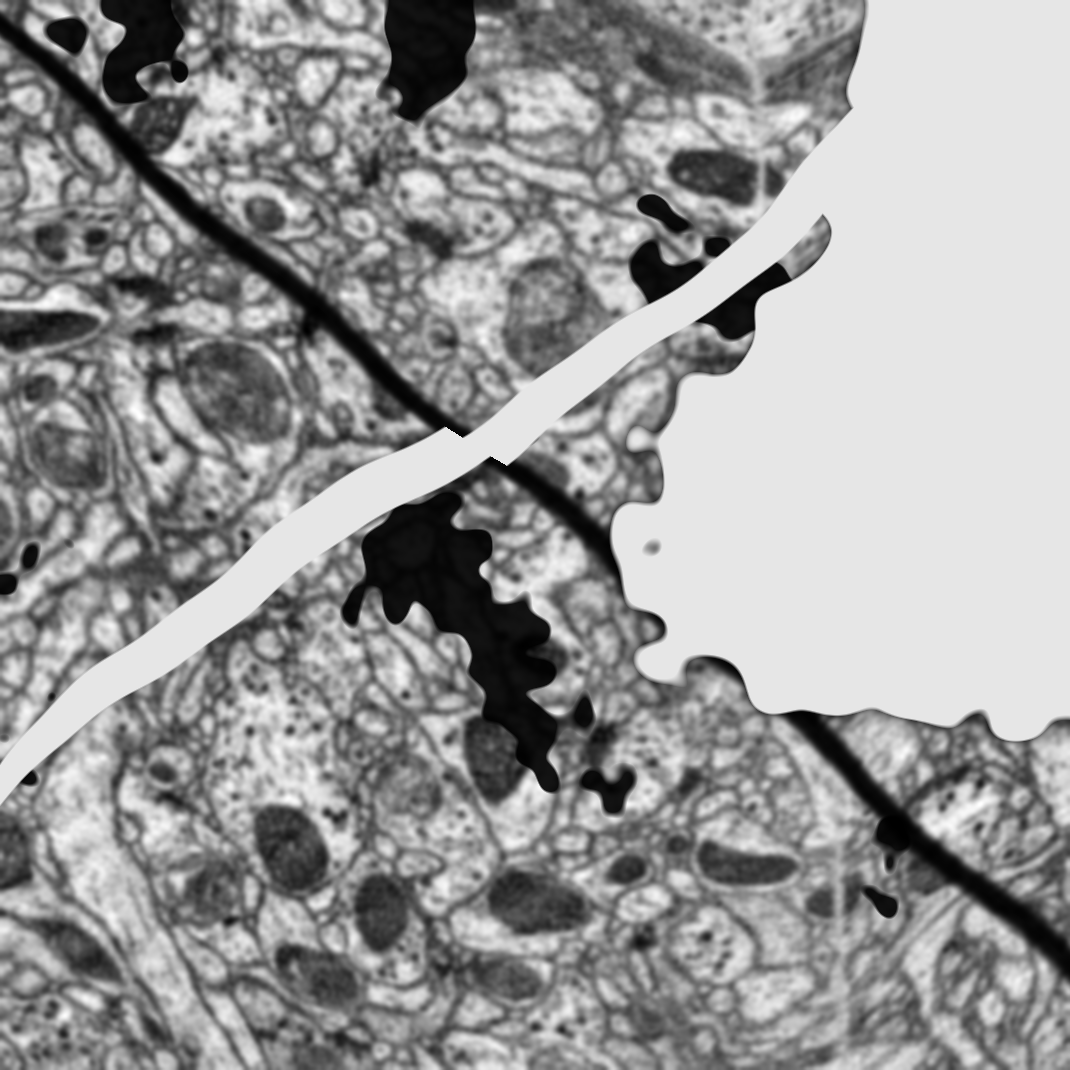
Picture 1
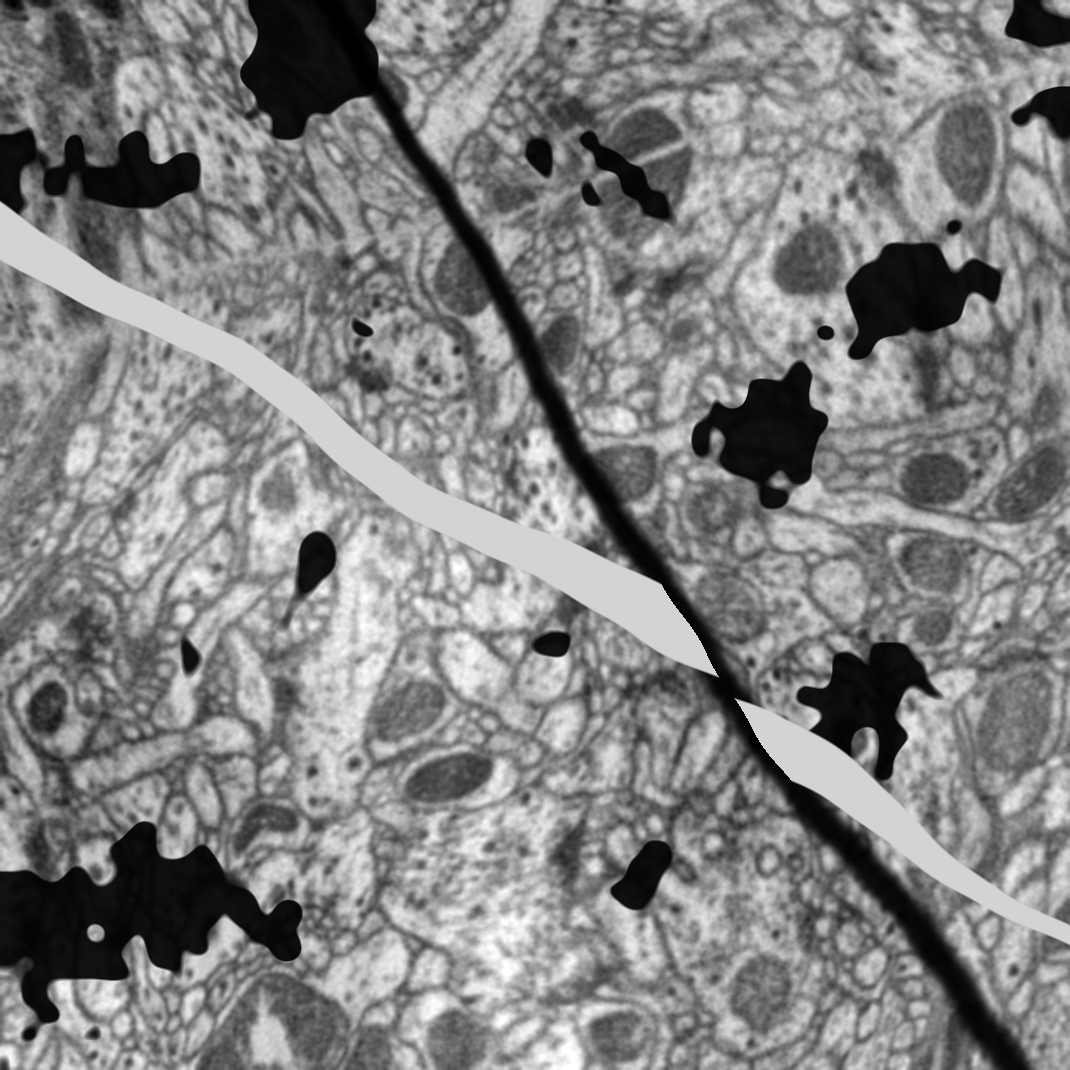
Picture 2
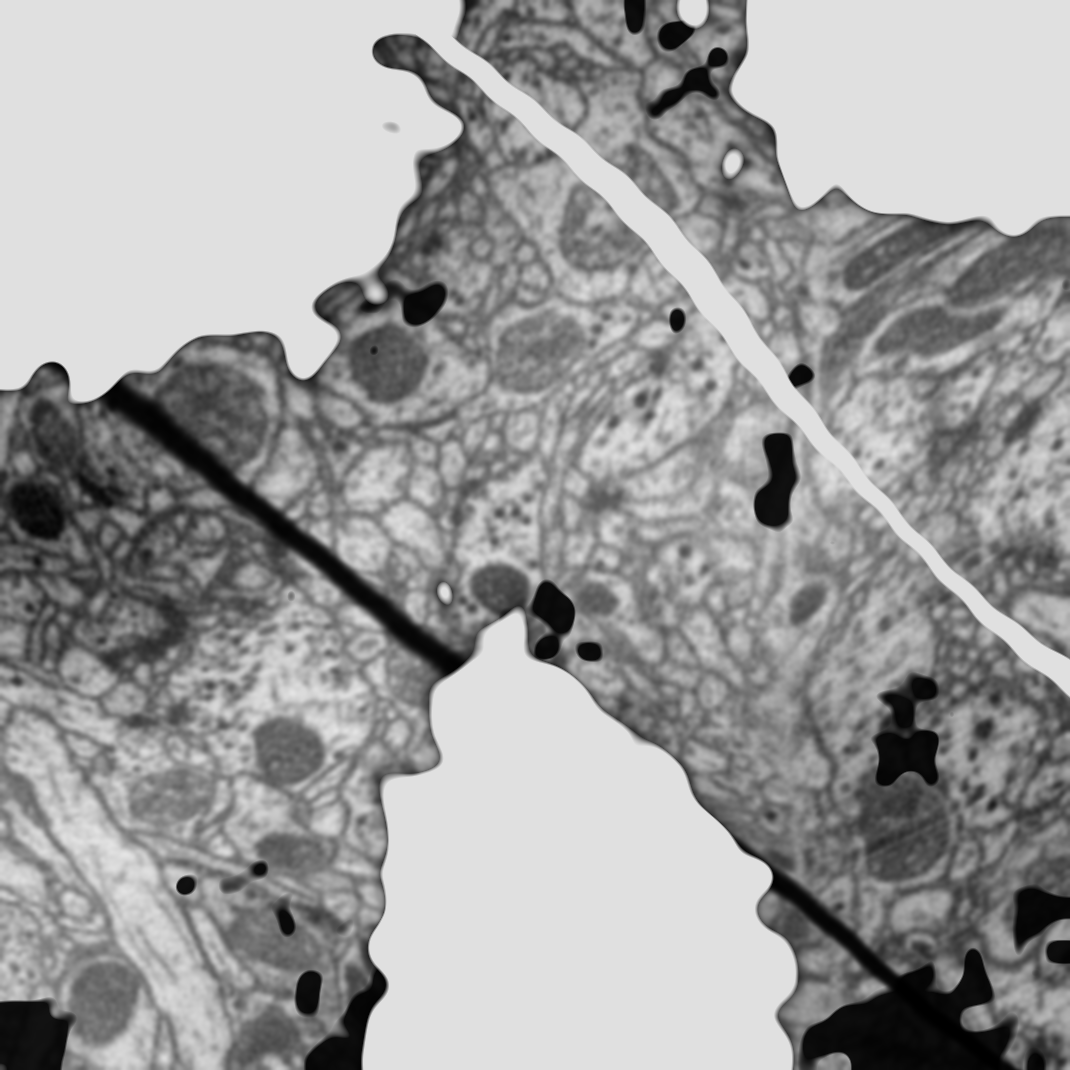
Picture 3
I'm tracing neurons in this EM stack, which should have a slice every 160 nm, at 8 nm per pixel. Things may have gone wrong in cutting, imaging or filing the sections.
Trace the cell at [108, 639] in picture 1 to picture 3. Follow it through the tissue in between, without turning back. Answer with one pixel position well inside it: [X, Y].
[62, 590]

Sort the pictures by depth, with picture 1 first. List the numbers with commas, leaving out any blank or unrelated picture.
1, 3, 2

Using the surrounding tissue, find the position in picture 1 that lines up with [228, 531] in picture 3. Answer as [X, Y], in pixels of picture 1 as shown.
[221, 560]

